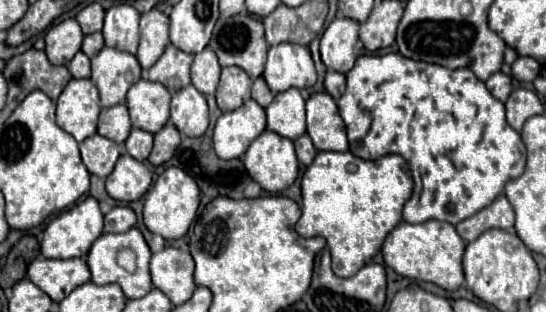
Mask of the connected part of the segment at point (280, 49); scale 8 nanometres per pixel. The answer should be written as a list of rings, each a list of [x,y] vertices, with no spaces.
[[[282,43],[268,49],[268,61],[262,73],[272,93],[286,89],[306,89],[316,83],[316,69],[306,45]]]

